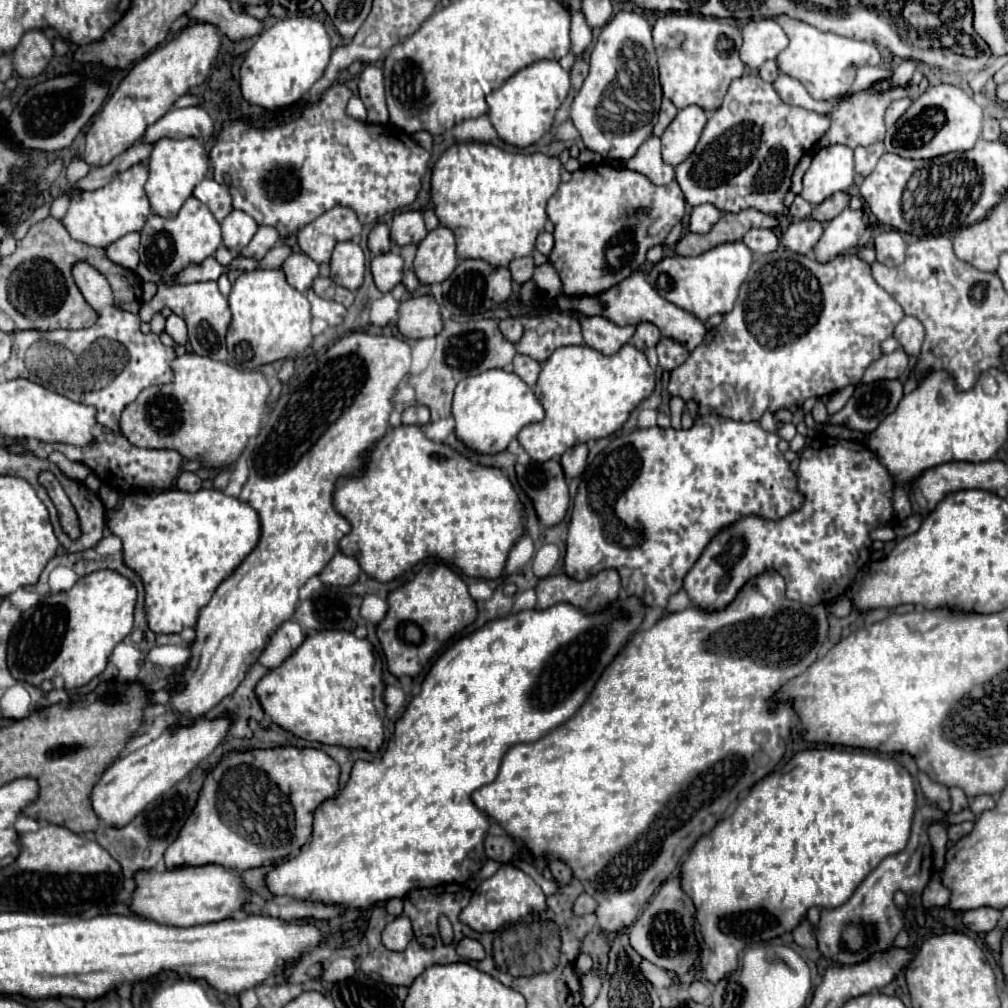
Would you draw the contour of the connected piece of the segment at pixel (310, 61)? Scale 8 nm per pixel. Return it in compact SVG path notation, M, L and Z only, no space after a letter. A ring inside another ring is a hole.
M283 18L263 30L247 52L239 70L239 88L249 104L273 110L297 102L321 74L331 56L331 40L325 26L311 18Z

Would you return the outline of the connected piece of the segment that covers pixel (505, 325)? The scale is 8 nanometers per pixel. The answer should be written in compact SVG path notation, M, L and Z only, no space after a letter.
M507 318L507 320L499 322L499 330L501 330L503 338L507 338L513 344L517 344L521 334L523 334L523 324L517 318Z

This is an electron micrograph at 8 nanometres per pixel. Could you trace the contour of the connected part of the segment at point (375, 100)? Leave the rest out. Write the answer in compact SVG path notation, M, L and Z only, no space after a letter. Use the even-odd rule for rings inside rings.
M367 64L359 78L359 96L367 108L367 122L385 124L389 120L385 106L383 70L375 64Z

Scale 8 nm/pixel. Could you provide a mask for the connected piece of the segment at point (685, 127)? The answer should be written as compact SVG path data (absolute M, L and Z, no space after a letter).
M687 106L679 110L675 120L667 126L667 130L661 136L663 162L667 162L669 166L681 164L699 142L705 122L707 116L699 106Z

